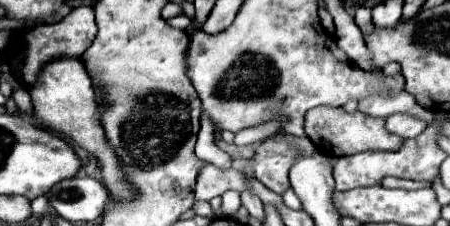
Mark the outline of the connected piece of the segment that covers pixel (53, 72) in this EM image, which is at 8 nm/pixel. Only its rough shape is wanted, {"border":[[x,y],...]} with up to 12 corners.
{"border":[[81,59],[47,63],[35,119],[97,157],[111,199],[137,189],[109,147]]}

